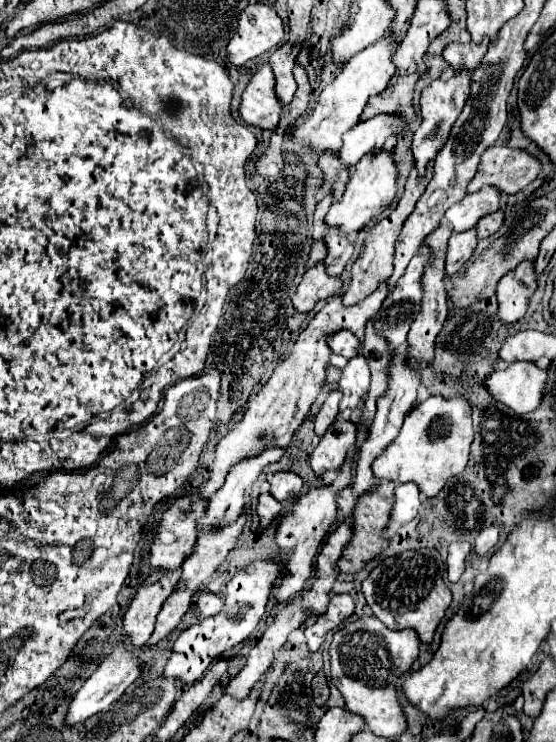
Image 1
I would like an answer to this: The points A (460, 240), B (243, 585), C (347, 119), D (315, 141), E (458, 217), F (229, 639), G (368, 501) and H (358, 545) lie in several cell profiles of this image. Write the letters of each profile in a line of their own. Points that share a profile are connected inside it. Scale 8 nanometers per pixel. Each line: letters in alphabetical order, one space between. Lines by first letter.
A
B F
C D
E
G H

